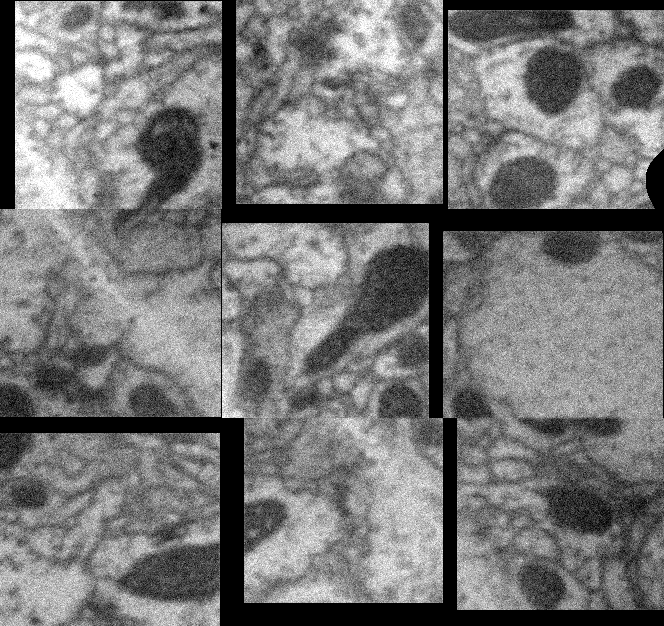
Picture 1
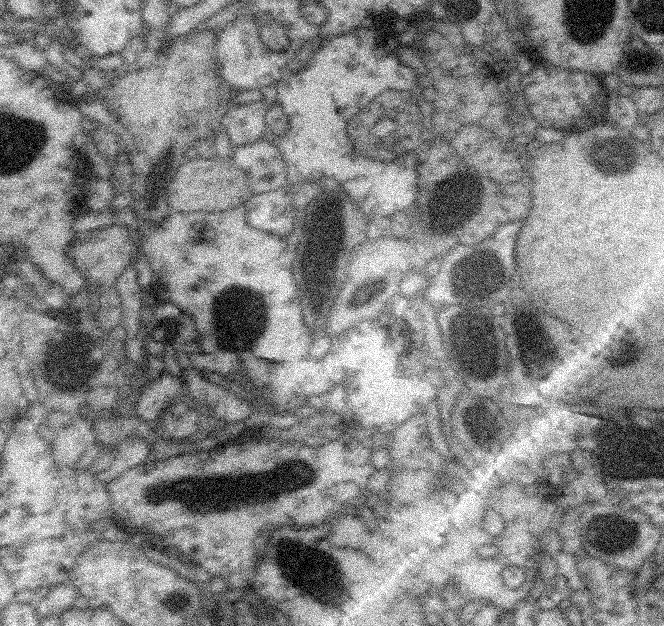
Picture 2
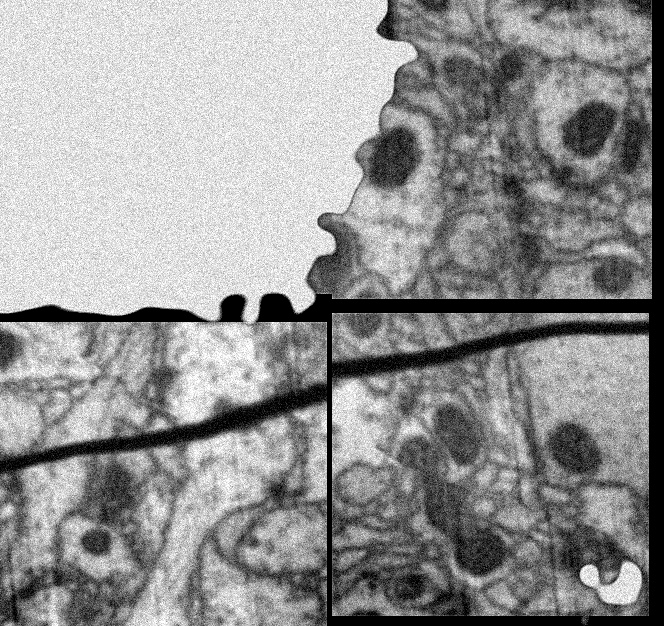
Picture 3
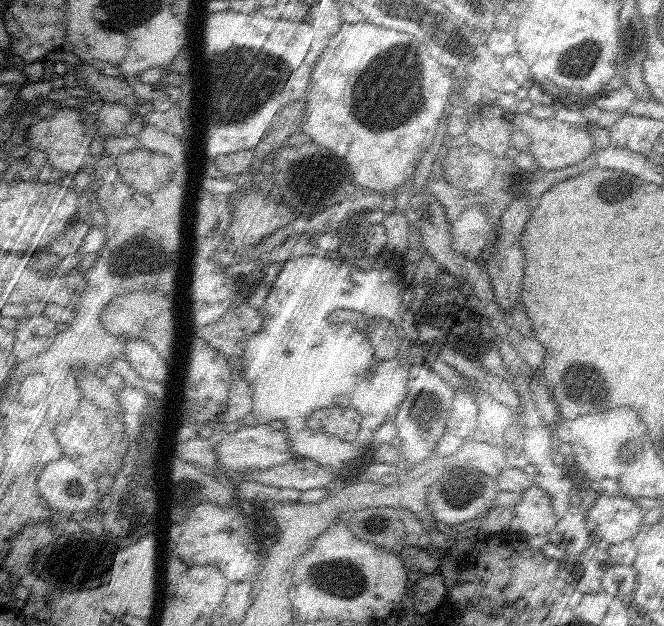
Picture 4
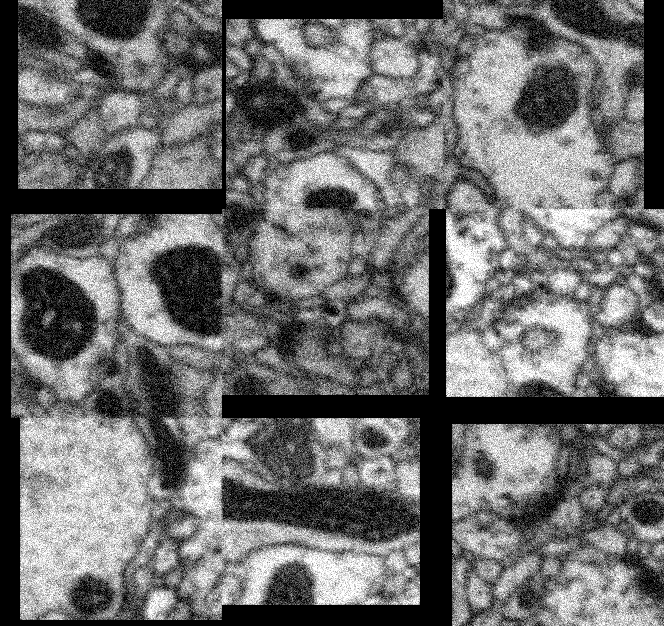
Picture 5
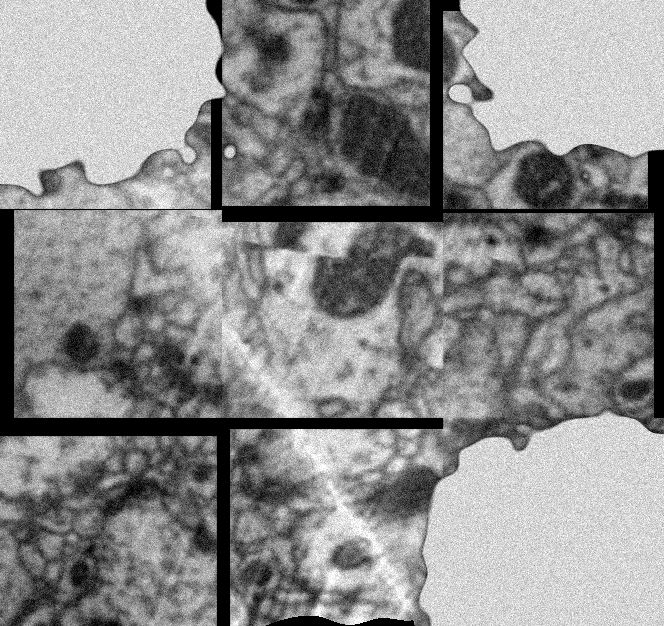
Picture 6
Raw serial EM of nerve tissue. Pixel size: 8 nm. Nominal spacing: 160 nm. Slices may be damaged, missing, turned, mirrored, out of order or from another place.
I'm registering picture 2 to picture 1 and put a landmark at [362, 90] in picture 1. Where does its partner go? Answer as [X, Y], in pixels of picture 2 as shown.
[386, 35]

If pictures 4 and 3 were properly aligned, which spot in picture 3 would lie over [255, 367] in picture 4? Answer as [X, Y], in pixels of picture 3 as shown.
[303, 435]

